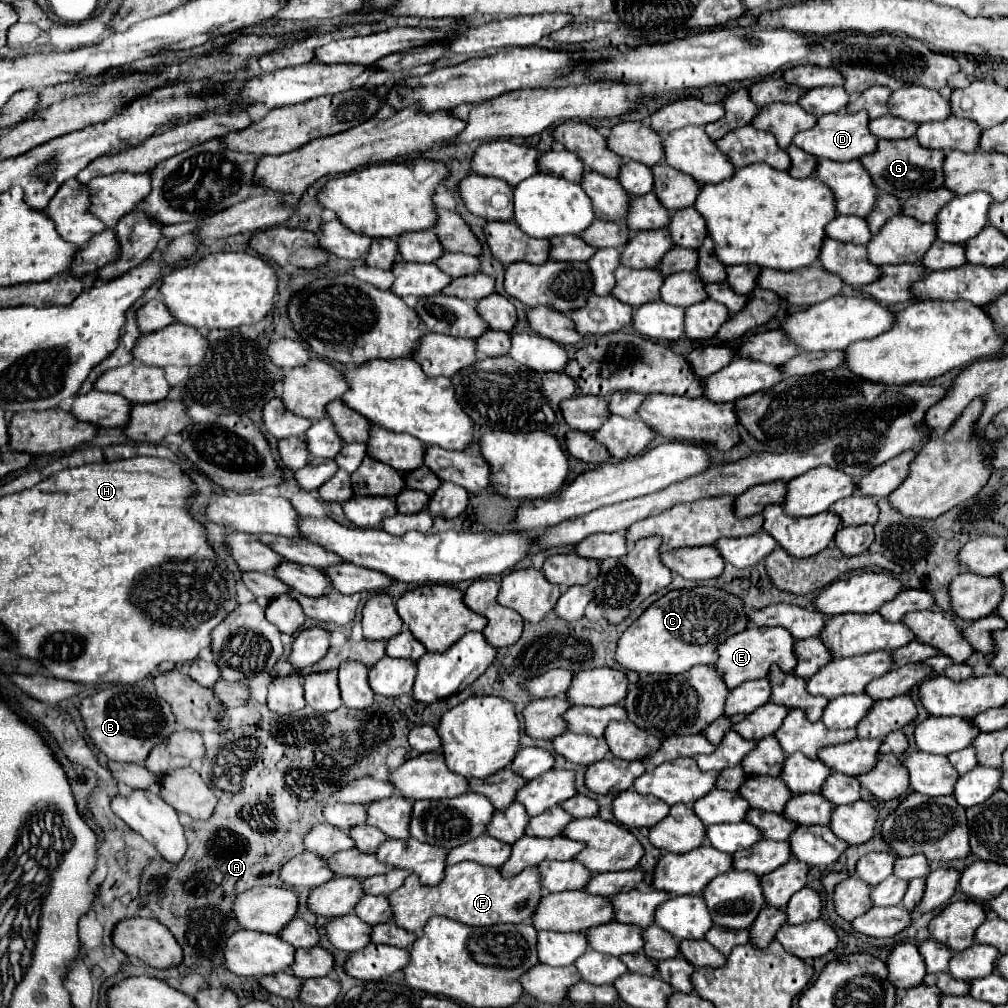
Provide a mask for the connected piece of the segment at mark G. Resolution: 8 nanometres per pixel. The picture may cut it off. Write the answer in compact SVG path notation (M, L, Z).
M915 138L909 140L879 140L877 150L873 154L861 156L859 162L867 168L871 174L871 180L877 190L883 190L885 194L897 196L897 200L907 200L909 196L915 196L919 192L941 188L943 184L943 152L941 150L927 150L917 144Z

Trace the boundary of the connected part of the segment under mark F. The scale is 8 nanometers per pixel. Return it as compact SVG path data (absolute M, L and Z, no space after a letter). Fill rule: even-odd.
M461 862L445 868L445 878L437 886L419 884L417 876L405 878L405 884L387 896L393 908L393 922L407 932L421 932L431 916L445 916L449 920L467 926L493 926L503 922L525 922L531 918L541 898L541 884L537 868L525 868L525 872L503 878L497 868L479 866L475 862Z

